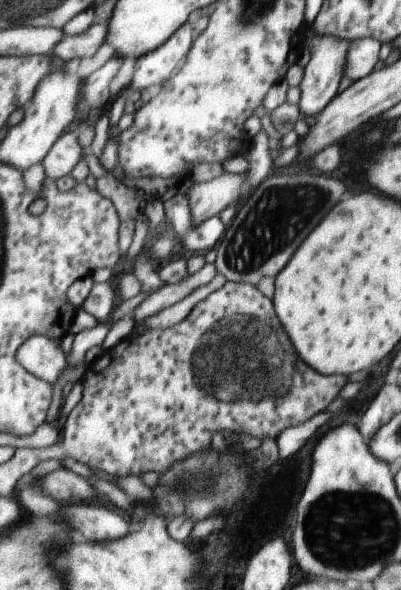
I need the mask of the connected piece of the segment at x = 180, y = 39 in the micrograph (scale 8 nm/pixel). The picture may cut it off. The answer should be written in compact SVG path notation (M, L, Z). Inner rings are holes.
M185 22L159 48L145 53L143 57L137 57L133 65L131 83L126 91L131 93L149 85L166 82L183 64L185 53L192 47L191 41L191 26Z

